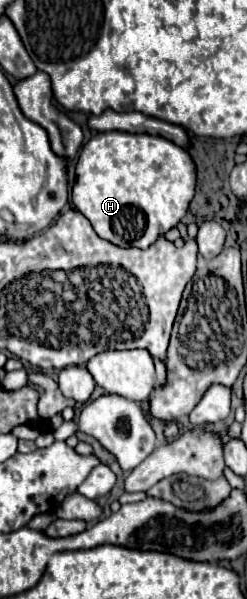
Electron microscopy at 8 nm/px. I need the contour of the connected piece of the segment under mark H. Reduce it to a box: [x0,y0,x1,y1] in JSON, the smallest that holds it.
[71,130,195,248]

